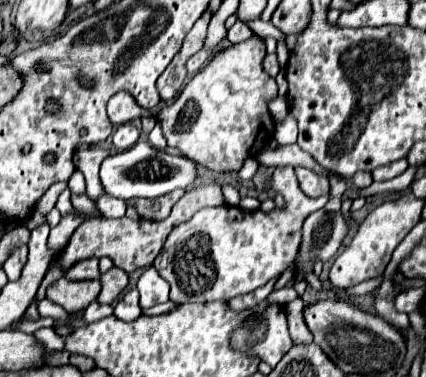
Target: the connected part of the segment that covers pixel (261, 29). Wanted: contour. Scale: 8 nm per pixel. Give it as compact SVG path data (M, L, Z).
M259 19L249 22L247 26L260 37L264 38L266 37L266 33L268 33L270 37L273 37L276 40L285 40L285 35L279 31L279 29L277 29L270 21L265 22Z

